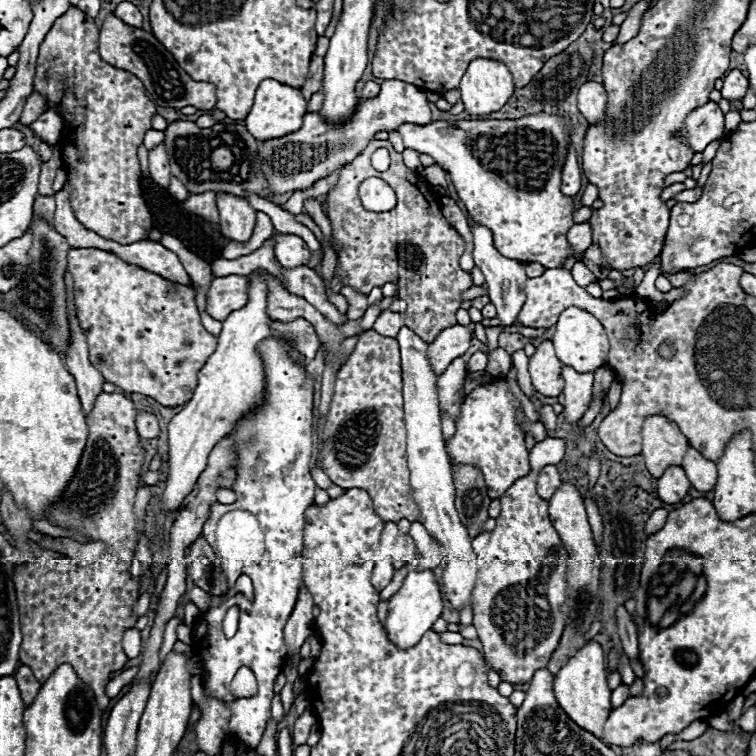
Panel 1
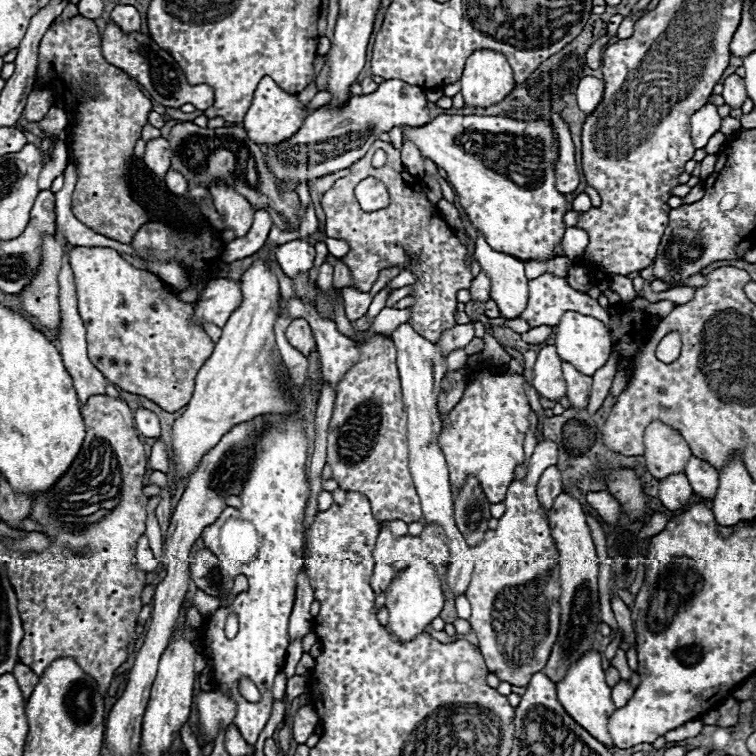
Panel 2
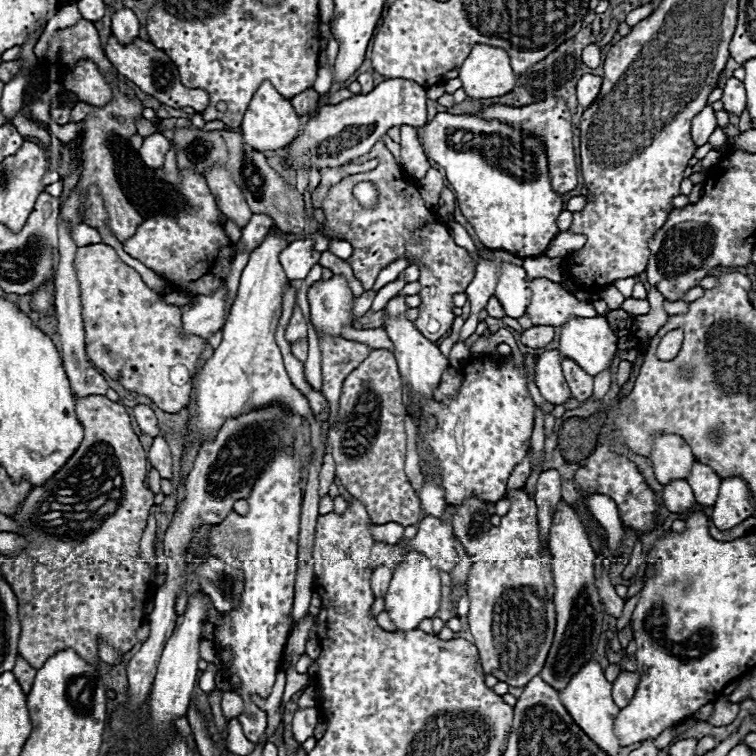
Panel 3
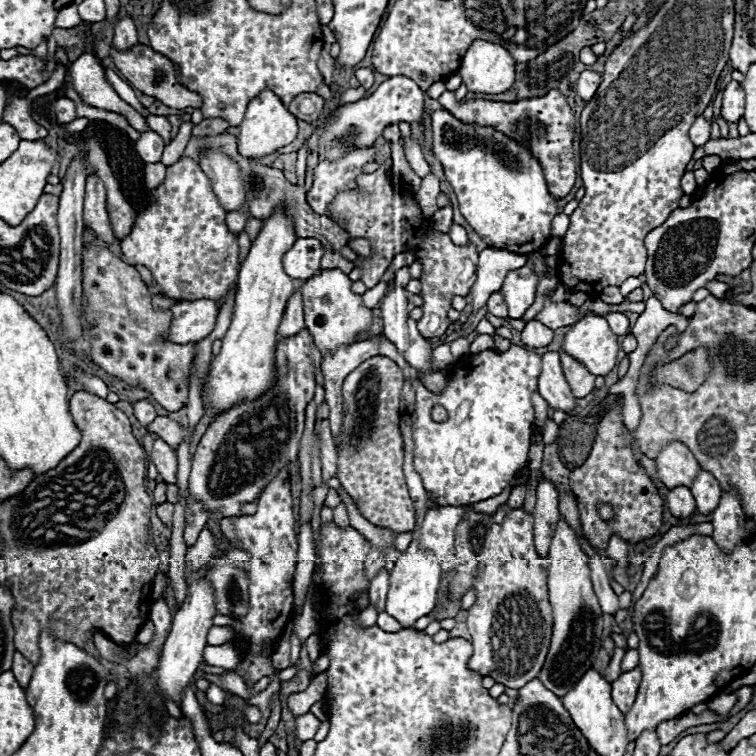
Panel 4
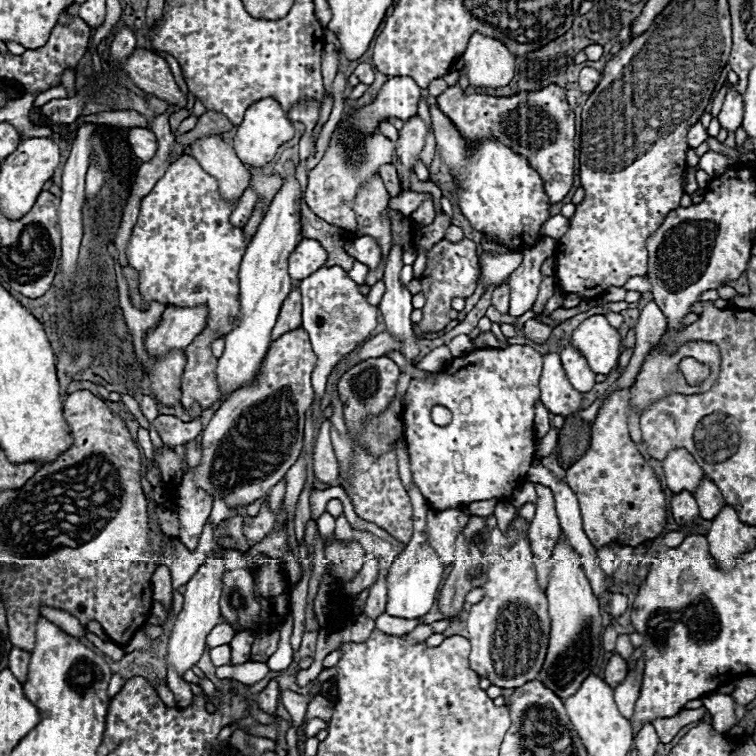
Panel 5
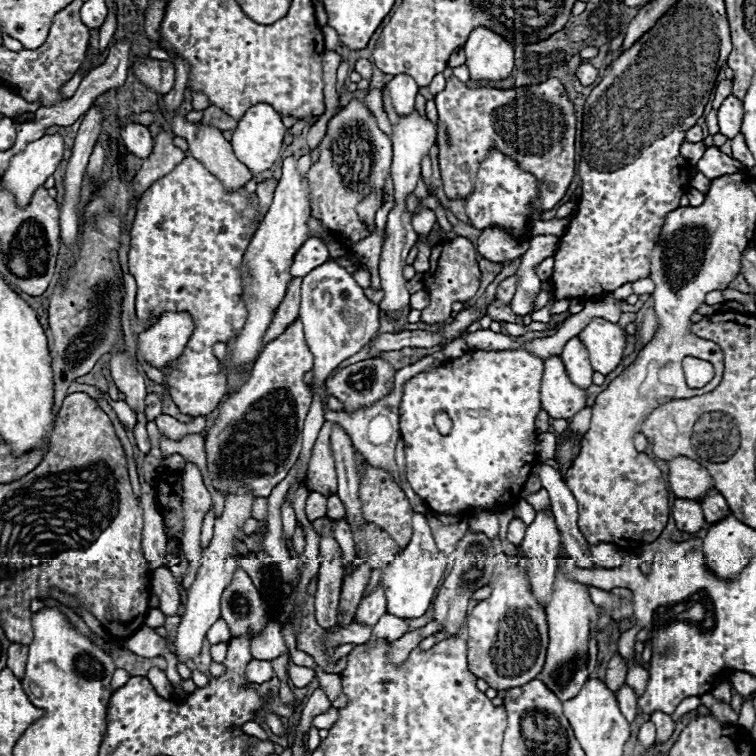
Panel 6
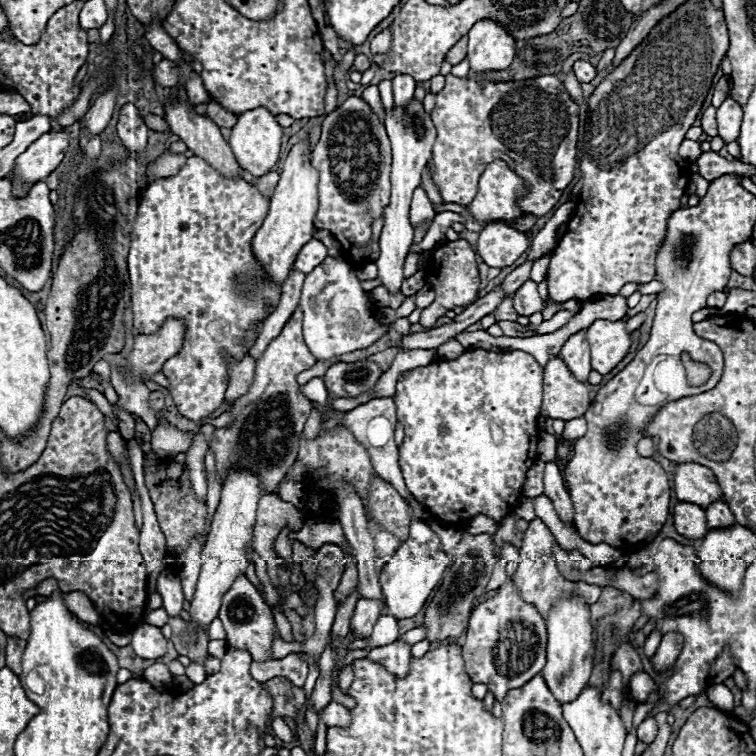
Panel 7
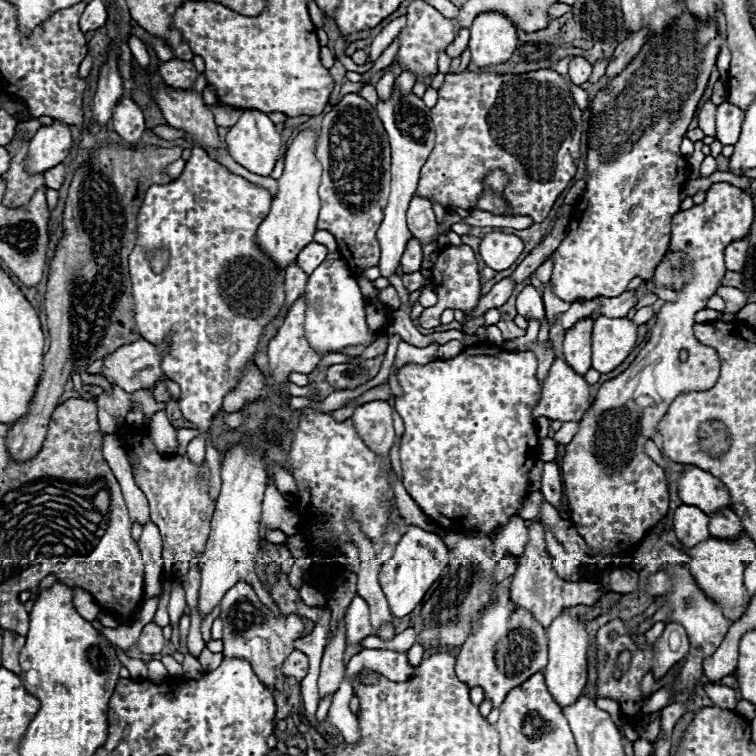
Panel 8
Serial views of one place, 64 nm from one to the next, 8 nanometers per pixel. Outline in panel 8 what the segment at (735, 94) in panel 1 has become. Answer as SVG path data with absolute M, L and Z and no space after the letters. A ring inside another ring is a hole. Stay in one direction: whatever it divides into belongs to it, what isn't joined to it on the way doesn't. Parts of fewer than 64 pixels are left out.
M722 102L716 110L716 140L724 146L734 146L742 132L744 112L728 102Z

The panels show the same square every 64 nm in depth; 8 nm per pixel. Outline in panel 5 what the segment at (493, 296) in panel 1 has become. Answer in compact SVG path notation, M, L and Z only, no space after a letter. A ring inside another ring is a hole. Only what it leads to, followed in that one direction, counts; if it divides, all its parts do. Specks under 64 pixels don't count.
M542 236L542 242L522 252L524 254L522 264L508 278L508 284L512 290L510 292L510 314L512 316L522 316L524 312L532 308L538 296L538 286L542 282L540 266L546 258L554 256L554 250L556 250L556 240Z

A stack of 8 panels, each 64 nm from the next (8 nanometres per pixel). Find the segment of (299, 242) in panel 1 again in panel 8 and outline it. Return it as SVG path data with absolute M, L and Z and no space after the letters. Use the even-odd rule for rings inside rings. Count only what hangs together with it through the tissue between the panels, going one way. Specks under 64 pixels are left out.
M310 242L310 244L306 244L306 246L300 250L296 262L298 262L298 266L300 266L306 274L310 274L310 272L314 272L314 268L318 268L318 264L322 264L322 260L326 258L326 254L328 254L328 250L326 250L324 244Z

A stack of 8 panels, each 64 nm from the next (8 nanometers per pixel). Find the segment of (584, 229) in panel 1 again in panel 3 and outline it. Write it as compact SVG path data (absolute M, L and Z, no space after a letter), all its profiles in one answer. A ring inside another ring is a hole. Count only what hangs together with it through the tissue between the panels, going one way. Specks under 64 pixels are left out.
M560 232L548 246L548 250L544 252L544 256L548 258L564 258L564 252L570 254L578 248L582 248L582 244L586 242L584 236L578 234L570 234L570 232Z

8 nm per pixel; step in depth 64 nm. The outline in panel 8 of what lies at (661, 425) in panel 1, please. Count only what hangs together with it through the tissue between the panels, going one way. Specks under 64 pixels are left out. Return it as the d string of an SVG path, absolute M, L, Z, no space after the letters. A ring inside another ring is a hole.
M690 468L678 482L678 494L684 504L702 508L706 514L716 514L724 508L732 508L726 486L700 468Z

